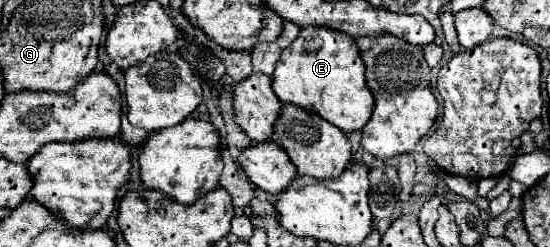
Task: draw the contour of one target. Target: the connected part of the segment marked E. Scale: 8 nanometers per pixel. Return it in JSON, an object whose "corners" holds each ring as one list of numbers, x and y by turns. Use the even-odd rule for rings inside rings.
{"corners":[[304,27,296,41,282,51,272,81,274,93,282,103,312,111,344,133,362,129,374,109,374,97,364,79,364,63,356,39,342,31]]}

